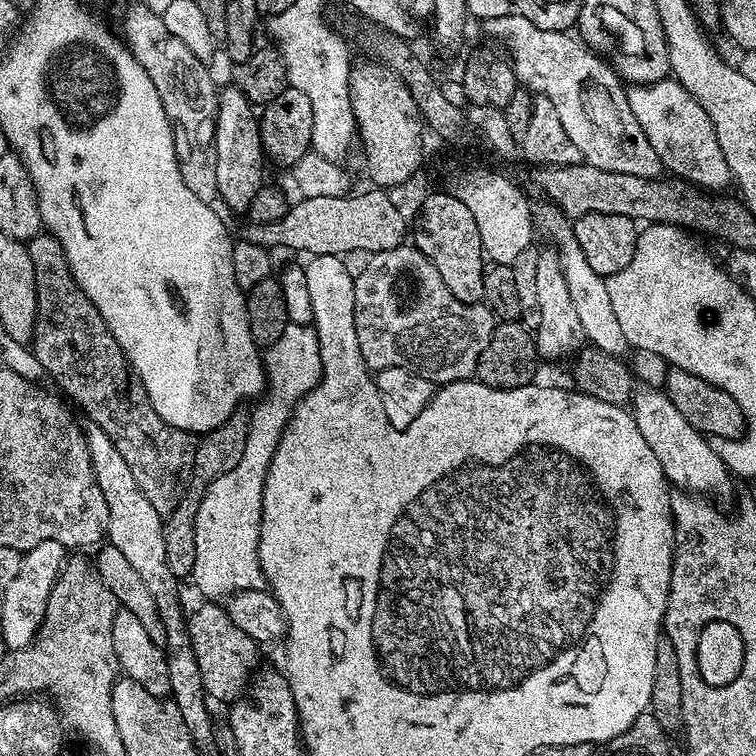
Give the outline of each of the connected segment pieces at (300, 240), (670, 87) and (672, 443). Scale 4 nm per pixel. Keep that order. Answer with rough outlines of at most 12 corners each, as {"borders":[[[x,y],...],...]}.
{"borders":[[[387,191],[301,197],[240,238],[308,256],[375,254],[407,239]],[[675,78],[628,101],[673,177],[733,183],[710,114]],[[644,390],[632,417],[669,485],[730,495],[734,476],[713,441],[664,391]]]}

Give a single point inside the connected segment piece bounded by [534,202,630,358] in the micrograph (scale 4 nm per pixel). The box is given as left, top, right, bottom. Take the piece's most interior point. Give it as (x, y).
(589, 292)

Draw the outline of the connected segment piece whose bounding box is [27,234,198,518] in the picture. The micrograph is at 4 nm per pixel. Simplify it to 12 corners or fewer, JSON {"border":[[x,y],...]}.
{"border":[[50,234],[32,352],[167,518],[197,437],[154,410]]}

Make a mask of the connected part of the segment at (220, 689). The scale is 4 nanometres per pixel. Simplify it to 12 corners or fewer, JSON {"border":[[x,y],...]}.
{"border":[[227,607],[186,623],[209,701],[231,705],[257,671],[258,645]]}

